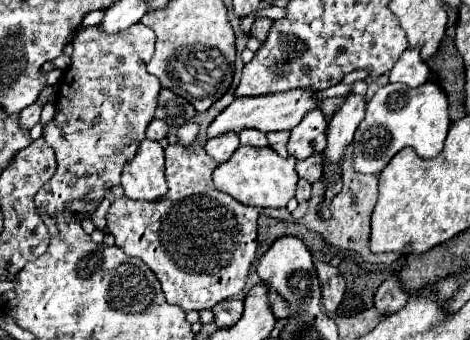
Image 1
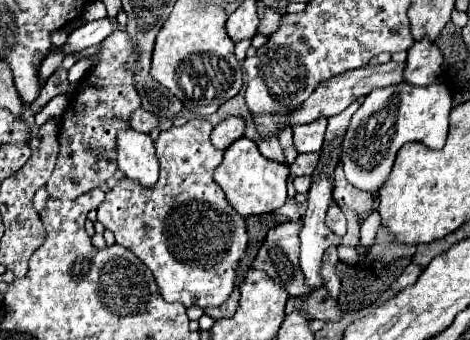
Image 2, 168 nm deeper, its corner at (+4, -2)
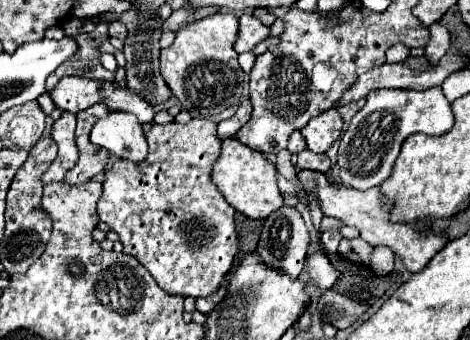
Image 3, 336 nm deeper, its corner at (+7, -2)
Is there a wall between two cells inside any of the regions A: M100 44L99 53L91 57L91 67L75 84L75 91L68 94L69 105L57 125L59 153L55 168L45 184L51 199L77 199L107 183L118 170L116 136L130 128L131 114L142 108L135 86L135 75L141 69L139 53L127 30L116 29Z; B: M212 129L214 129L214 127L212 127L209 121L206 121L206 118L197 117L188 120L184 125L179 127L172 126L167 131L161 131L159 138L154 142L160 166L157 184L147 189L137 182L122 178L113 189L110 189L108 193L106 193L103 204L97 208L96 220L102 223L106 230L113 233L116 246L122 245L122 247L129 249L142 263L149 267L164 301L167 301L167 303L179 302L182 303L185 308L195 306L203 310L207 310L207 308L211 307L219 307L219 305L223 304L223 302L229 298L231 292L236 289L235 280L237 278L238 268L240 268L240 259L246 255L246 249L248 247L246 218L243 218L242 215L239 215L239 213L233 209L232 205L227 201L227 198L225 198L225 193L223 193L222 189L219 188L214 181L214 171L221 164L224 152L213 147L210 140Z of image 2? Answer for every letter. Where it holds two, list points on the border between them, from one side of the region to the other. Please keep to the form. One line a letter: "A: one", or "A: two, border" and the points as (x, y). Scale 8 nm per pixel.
A: one
B: one

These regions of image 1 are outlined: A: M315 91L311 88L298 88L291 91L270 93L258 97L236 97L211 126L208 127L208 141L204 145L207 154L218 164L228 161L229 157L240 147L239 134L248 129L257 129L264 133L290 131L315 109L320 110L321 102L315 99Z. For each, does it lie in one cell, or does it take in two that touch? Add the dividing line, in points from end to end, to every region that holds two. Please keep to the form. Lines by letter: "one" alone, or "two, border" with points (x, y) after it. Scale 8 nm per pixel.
A: two, border (237, 133), (227, 131), (209, 138)

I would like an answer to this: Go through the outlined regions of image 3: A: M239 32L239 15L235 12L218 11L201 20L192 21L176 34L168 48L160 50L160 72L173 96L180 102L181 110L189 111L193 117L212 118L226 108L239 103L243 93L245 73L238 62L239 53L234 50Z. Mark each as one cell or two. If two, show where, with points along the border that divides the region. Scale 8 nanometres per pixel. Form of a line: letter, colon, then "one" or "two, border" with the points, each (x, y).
A: one

